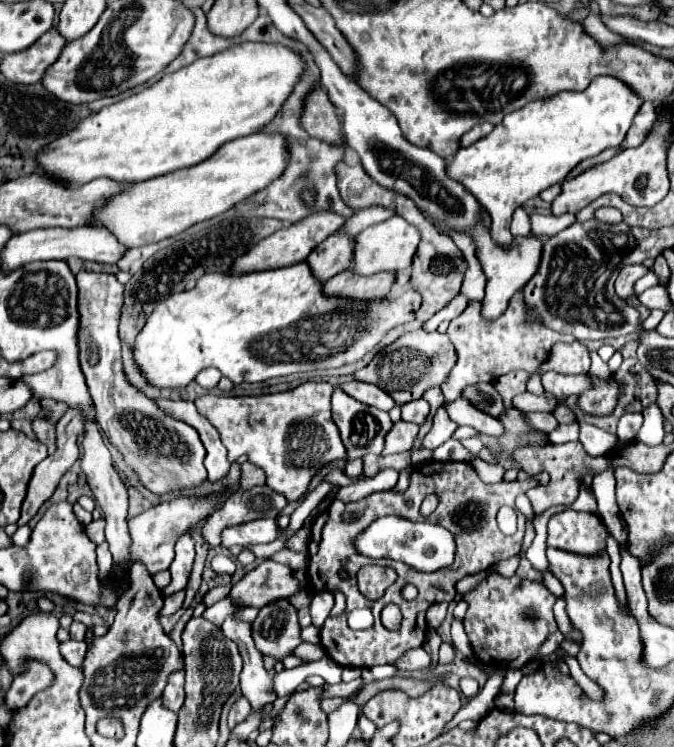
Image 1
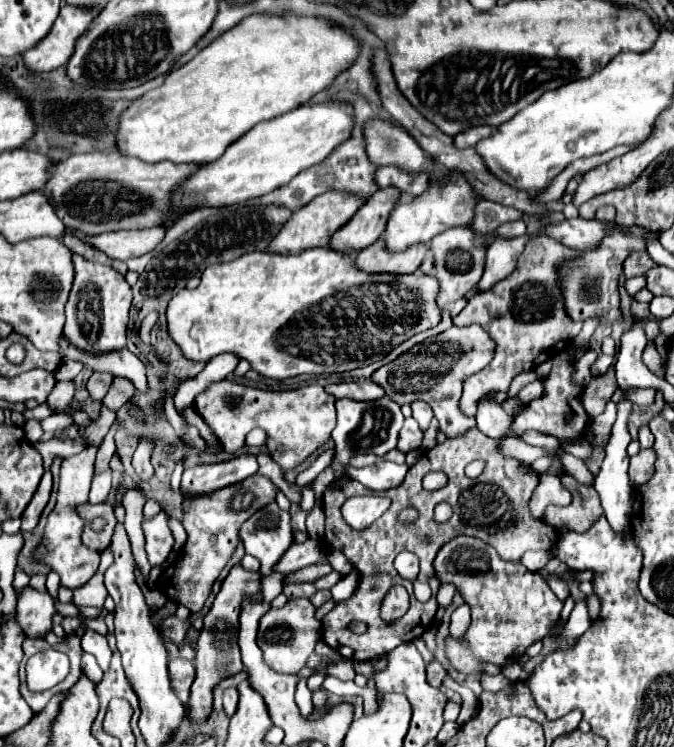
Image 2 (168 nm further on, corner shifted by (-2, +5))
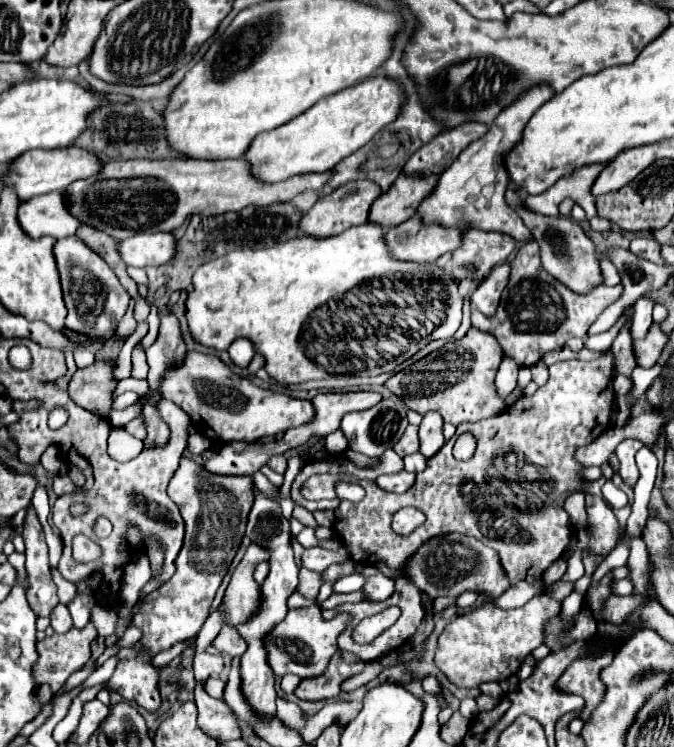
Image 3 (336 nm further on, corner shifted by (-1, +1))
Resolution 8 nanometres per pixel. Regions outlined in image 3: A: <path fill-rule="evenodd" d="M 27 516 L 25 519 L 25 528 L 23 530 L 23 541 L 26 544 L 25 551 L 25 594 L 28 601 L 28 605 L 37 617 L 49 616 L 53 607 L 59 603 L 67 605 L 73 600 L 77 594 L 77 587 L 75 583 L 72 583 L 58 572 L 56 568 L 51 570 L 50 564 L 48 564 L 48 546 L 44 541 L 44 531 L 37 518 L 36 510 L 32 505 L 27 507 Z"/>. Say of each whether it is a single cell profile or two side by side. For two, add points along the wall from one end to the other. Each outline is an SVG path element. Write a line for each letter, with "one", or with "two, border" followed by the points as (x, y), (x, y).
A: two, border (51, 570), (50, 577), (56, 586), (56, 595), (59, 602)

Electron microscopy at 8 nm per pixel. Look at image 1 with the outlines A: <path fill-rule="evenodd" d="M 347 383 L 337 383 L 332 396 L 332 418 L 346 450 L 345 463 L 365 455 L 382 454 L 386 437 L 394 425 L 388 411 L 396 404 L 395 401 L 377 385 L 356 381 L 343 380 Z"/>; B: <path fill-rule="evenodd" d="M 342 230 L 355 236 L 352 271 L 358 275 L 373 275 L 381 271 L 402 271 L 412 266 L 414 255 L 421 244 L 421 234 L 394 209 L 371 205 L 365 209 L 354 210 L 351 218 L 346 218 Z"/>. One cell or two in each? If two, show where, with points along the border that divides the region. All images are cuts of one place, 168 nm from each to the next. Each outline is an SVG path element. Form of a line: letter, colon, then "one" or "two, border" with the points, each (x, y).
A: two, border (337, 387), (360, 402), (381, 408), (387, 412)
B: two, border (395, 214), (367, 226), (355, 236)

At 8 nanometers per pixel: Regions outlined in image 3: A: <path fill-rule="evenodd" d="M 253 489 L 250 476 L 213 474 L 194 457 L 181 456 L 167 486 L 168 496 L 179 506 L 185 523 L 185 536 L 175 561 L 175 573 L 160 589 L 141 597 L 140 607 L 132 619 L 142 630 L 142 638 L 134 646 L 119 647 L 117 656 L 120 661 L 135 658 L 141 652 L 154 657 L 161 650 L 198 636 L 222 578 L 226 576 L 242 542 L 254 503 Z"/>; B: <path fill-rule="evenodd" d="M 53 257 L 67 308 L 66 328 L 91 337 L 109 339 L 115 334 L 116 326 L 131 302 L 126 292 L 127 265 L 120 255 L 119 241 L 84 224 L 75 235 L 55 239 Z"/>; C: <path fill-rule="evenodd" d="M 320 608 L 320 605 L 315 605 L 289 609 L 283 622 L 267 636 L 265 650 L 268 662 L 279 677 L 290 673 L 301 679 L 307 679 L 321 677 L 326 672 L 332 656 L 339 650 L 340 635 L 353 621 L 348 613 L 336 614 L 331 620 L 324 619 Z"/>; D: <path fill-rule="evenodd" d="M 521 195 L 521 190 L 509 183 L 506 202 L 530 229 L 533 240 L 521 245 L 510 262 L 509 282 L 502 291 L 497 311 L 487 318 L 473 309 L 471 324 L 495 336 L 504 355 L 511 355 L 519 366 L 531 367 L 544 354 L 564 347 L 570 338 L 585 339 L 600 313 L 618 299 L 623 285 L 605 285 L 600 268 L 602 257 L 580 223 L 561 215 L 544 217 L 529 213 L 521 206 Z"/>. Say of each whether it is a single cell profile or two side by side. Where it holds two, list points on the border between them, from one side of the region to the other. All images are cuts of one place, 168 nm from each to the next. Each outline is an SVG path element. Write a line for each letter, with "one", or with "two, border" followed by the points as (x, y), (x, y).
A: one
B: two, border (75, 234), (105, 259), (125, 289)
C: one
D: two, border (534, 239), (539, 248), (540, 264), (569, 290), (586, 294), (598, 285), (604, 285)

